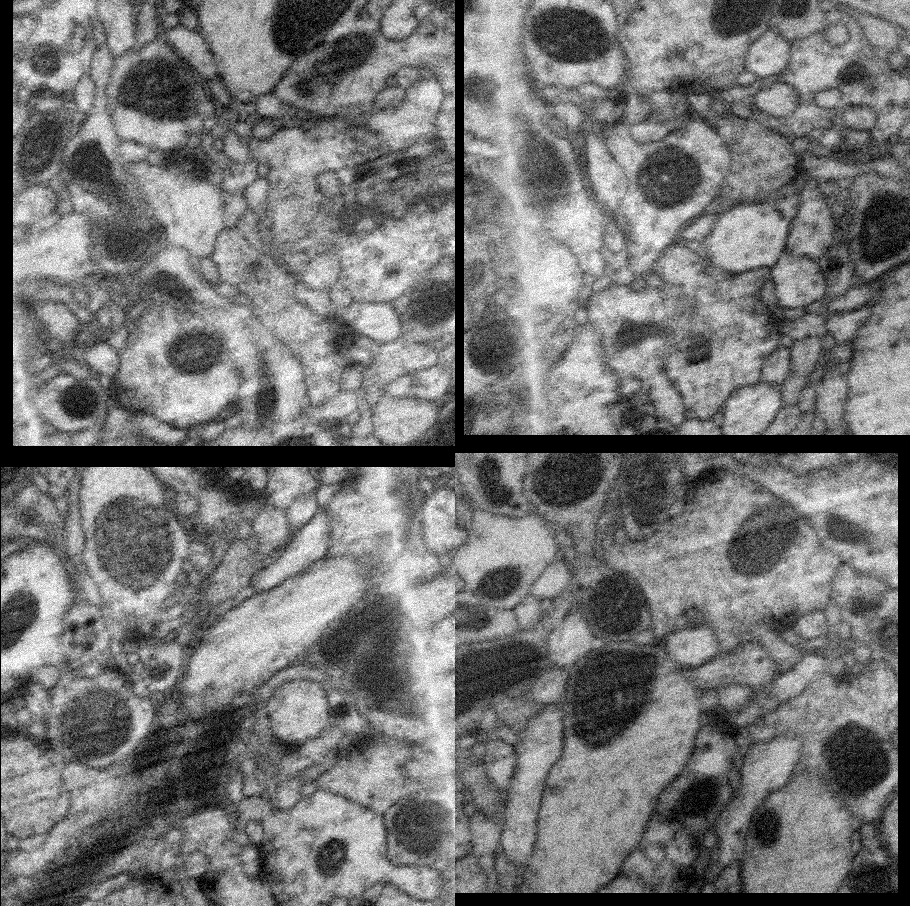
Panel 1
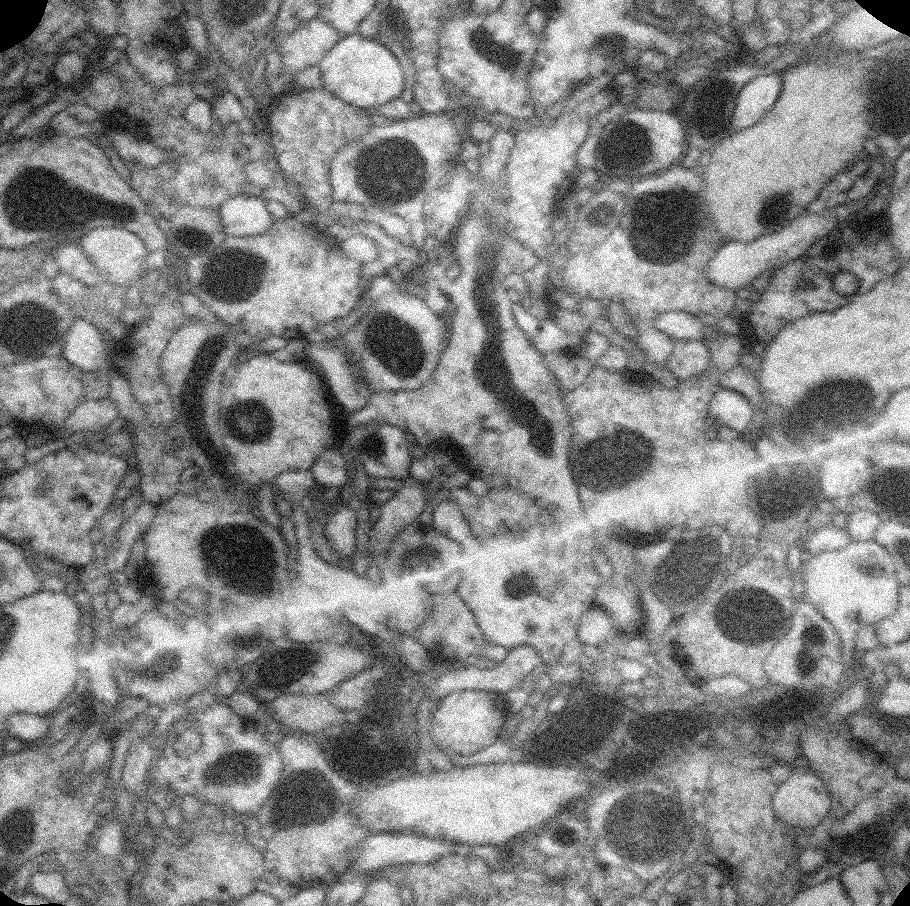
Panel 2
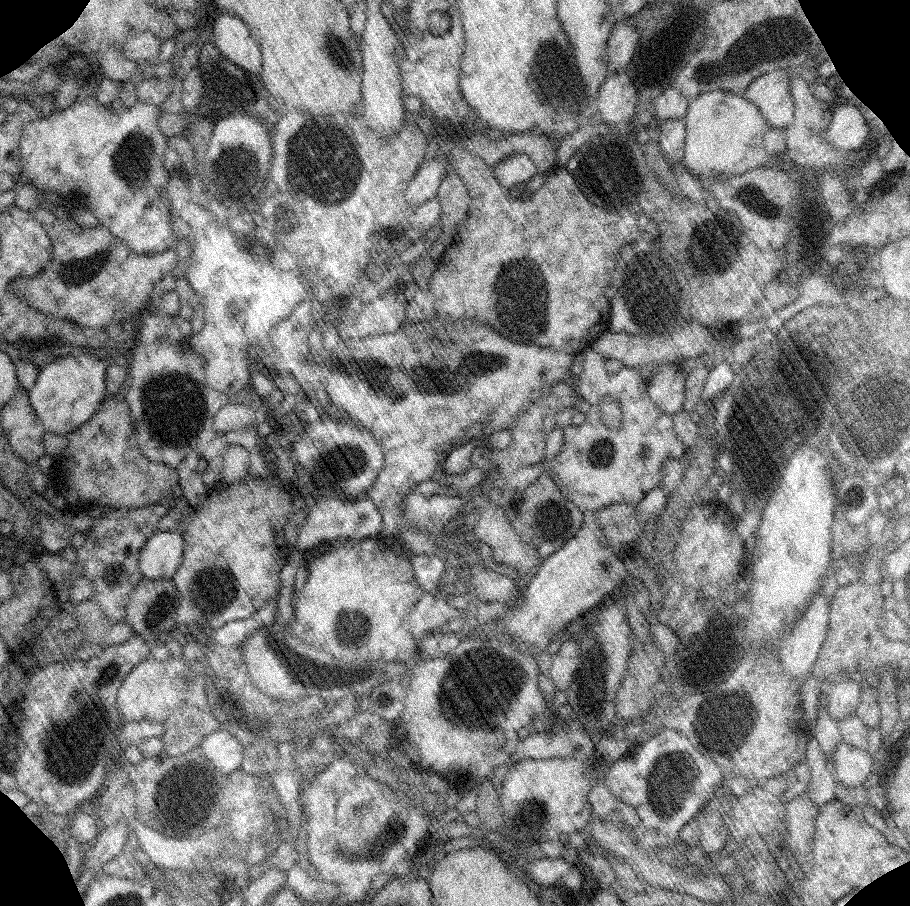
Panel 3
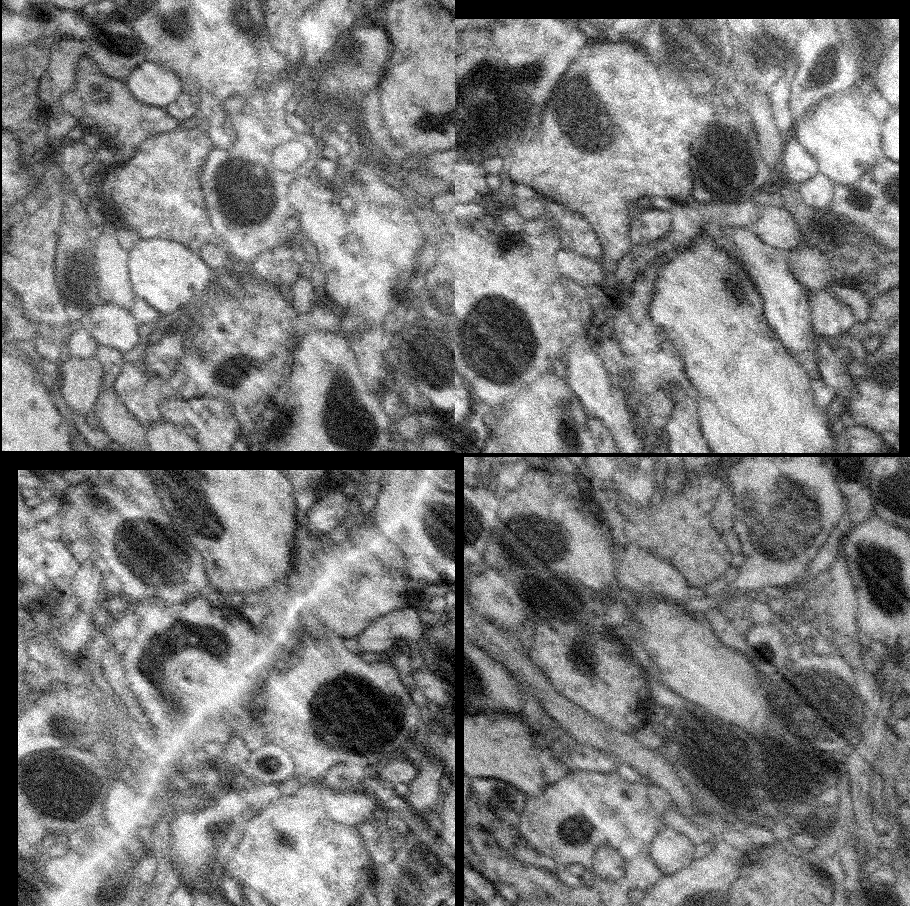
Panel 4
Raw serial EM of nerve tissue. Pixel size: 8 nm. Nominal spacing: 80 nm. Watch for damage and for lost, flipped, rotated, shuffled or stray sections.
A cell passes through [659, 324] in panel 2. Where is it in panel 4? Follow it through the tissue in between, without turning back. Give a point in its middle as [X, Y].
[588, 273]

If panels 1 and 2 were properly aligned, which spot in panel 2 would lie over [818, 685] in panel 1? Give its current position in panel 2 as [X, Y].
[646, 307]

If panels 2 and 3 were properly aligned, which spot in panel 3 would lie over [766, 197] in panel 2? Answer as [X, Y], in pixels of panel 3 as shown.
[331, 63]

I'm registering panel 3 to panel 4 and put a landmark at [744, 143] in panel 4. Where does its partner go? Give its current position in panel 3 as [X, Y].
[640, 182]

